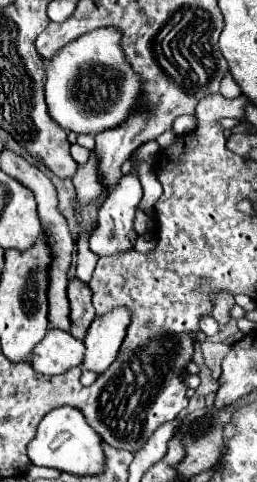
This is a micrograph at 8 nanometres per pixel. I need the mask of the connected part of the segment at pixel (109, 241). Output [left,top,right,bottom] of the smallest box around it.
[88,161,142,257]

